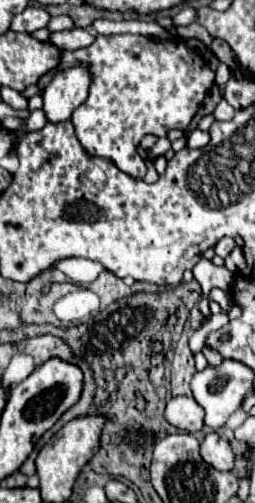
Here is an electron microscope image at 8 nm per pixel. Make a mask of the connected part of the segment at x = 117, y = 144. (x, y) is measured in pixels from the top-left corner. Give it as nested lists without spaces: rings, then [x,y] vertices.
[[[130,33],[98,35],[92,47],[80,49],[80,51],[66,51],[66,55],[62,55],[62,67],[58,69],[78,65],[80,61],[86,61],[92,65],[92,87],[86,103],[82,103],[76,109],[76,119],[72,119],[76,127],[76,135],[82,147],[88,151],[88,155],[106,157],[114,161],[118,169],[126,171],[128,175],[134,175],[136,179],[146,175],[146,165],[136,151],[140,139],[148,133],[156,137],[166,137],[170,129],[186,129],[194,113],[202,105],[204,97],[214,85],[214,71],[208,67],[204,57],[198,51],[190,49],[180,37],[148,39],[148,37]]]

